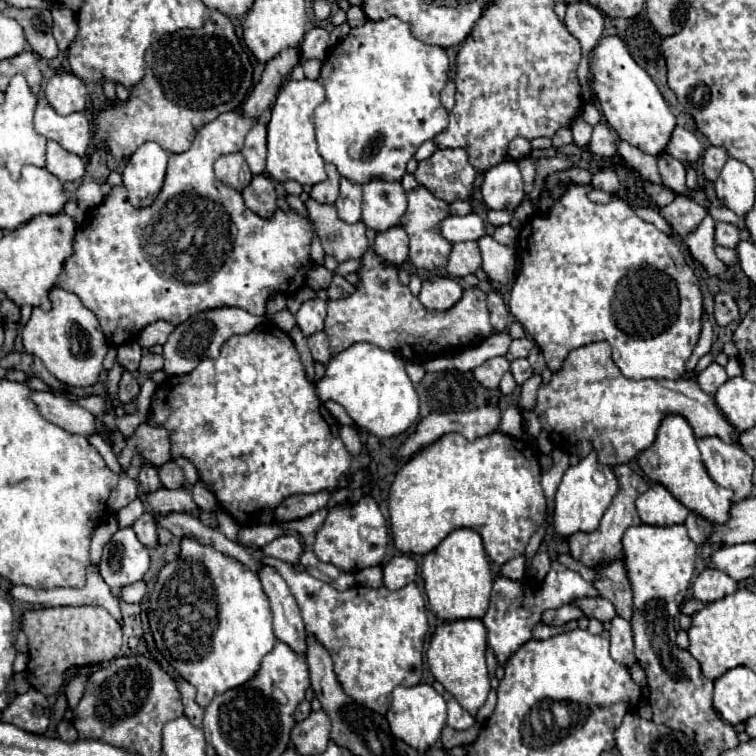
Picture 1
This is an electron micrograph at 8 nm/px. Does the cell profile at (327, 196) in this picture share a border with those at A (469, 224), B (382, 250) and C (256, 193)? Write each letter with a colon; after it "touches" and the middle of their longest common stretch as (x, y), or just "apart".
A: apart
B: apart
C: apart

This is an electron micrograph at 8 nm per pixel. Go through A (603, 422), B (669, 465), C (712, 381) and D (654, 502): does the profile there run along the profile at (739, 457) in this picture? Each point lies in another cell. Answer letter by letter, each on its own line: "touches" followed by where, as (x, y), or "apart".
A: touches (719, 437)
B: touches (709, 474)
C: apart
D: apart

